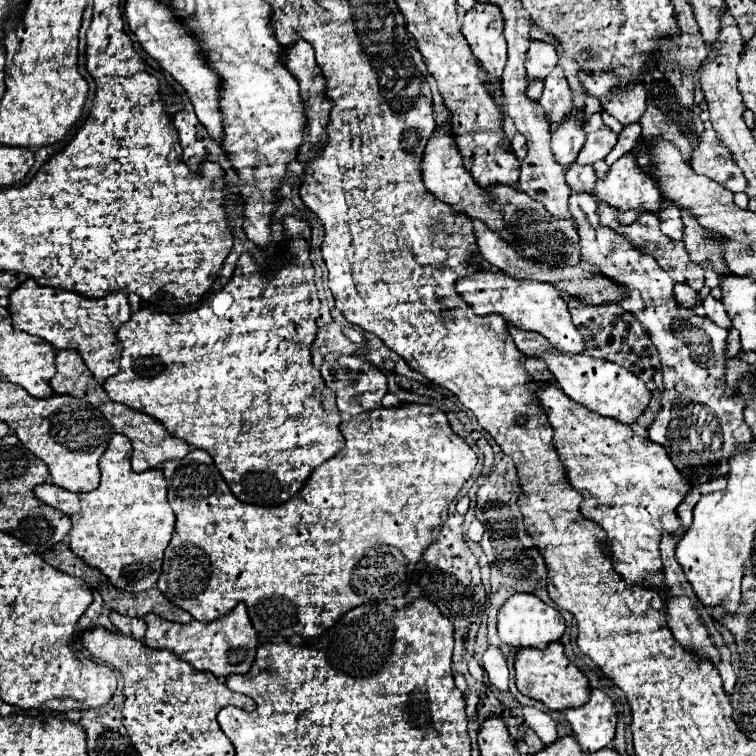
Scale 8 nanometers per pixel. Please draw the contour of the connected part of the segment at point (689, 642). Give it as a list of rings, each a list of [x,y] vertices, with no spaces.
[[[667,538],[661,542],[661,562],[663,562],[663,576],[665,576],[665,586],[667,586],[667,600],[665,600],[665,606],[667,606],[667,624],[675,636],[675,640],[679,644],[685,644],[685,648],[691,648],[695,652],[699,652],[699,656],[707,656],[719,670],[719,676],[723,678],[723,688],[727,694],[733,692],[735,688],[735,672],[731,668],[731,654],[729,654],[729,648],[725,646],[721,634],[717,632],[715,628],[715,620],[711,618],[711,614],[707,612],[707,608],[703,604],[699,604],[699,600],[695,596],[685,596],[685,594],[679,594],[677,590],[677,584],[679,582],[685,582],[685,576],[683,576],[683,570],[679,568],[677,560],[675,560],[675,540]]]

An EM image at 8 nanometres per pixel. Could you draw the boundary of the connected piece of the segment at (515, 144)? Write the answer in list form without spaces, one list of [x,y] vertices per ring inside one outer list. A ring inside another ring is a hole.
[[[515,134],[515,136],[511,138],[511,150],[515,152],[515,156],[517,156],[517,158],[521,158],[521,160],[523,160],[523,156],[527,154],[527,142],[525,142],[523,134]]]

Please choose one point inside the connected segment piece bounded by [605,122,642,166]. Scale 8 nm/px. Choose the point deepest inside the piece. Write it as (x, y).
(631, 133)

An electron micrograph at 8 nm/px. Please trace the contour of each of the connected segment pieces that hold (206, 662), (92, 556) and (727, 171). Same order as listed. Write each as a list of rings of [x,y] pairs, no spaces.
[[[237,604],[233,612],[227,616],[213,620],[213,622],[197,622],[191,620],[189,624],[177,624],[169,622],[165,618],[159,618],[155,614],[143,616],[147,622],[147,634],[145,644],[153,650],[169,650],[181,660],[189,662],[197,670],[205,670],[215,674],[217,678],[225,678],[229,674],[247,674],[251,670],[251,664],[257,654],[257,632],[253,630],[253,624],[247,616],[245,604]]]
[[[115,434],[111,438],[111,444],[107,452],[101,456],[101,484],[97,490],[89,494],[71,494],[55,484],[39,484],[33,488],[35,496],[69,514],[73,520],[73,530],[69,532],[69,548],[75,552],[75,556],[83,558],[85,564],[99,568],[109,580],[113,580],[115,588],[127,590],[127,592],[143,592],[147,588],[153,588],[157,584],[157,578],[161,574],[161,562],[163,552],[169,546],[173,528],[175,528],[175,514],[171,512],[171,506],[167,502],[167,484],[161,470],[147,470],[147,472],[133,472],[129,458],[131,458],[131,442],[123,434]]]
[[[713,128],[703,132],[701,144],[695,150],[695,156],[691,156],[691,168],[697,174],[705,174],[711,180],[719,182],[731,192],[745,192],[747,188],[743,170],[735,164],[733,154],[727,150],[727,146],[723,146]]]

